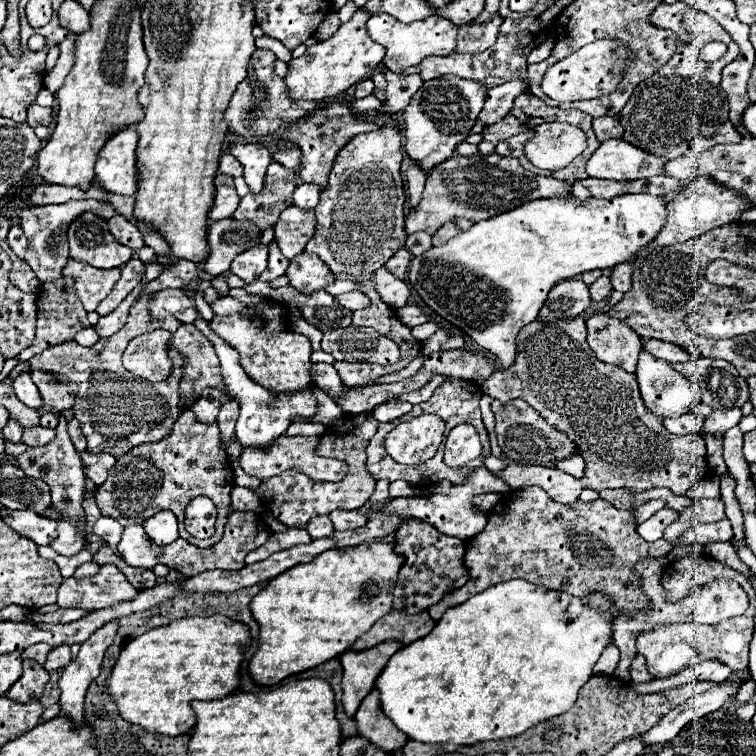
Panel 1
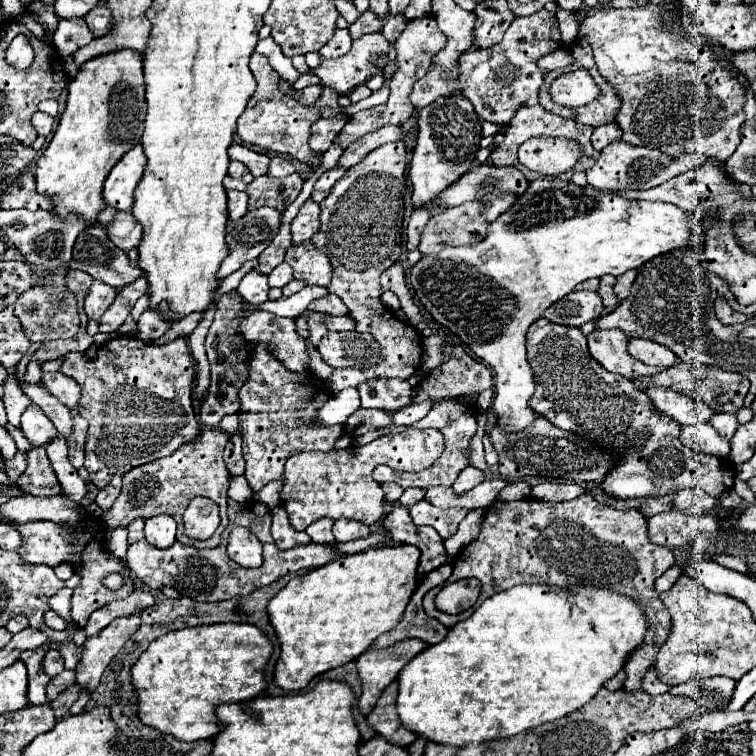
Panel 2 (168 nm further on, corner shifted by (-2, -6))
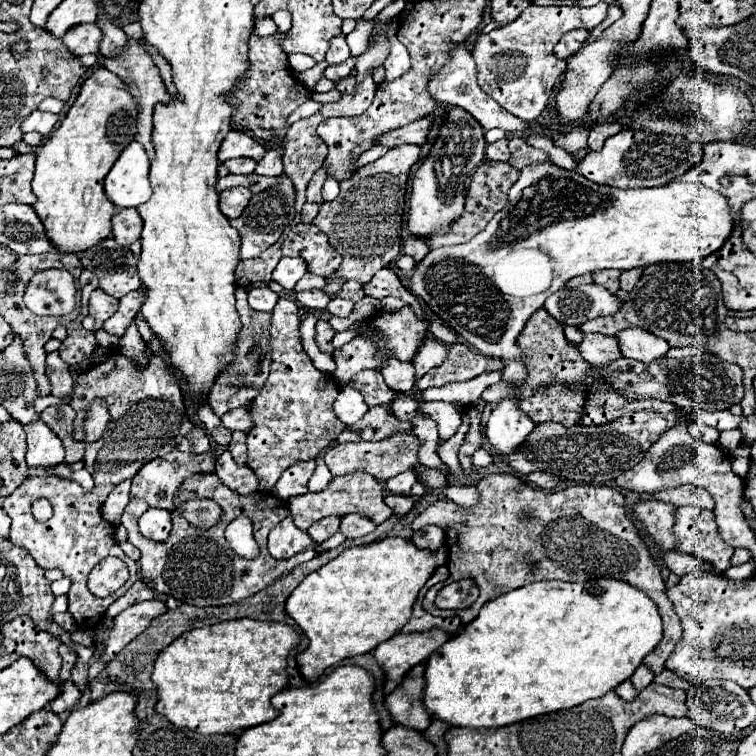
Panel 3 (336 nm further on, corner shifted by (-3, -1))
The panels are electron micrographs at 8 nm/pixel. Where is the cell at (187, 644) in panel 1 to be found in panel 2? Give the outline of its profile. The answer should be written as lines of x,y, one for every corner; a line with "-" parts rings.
202,624
168,632
150,642
148,650
144,650
132,666
132,686
138,696
138,718
146,726
152,726
162,734
170,734
180,742
212,738
220,730
220,724
214,718
214,708
220,702
246,702
264,690
264,666
270,654
270,640
254,624

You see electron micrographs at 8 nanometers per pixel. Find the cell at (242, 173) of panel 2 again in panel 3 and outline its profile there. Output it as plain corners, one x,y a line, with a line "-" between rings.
237,157
237,159
229,159
225,161
225,167
231,173
241,173
241,175
251,175
255,171
255,159
247,159
247,157

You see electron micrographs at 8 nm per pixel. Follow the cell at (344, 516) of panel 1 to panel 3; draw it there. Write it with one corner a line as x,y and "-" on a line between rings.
345,515
341,519
341,533
347,539
357,539
357,537
363,537
371,531
375,531
375,525
371,523
371,519
367,519
363,515

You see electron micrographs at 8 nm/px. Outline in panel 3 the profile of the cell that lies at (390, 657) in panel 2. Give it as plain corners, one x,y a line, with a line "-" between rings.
431,629
421,633
397,633
395,637
381,643
373,655
377,663
387,673
385,695
389,695
407,675
409,669
425,661
433,651
437,651
451,635
443,629

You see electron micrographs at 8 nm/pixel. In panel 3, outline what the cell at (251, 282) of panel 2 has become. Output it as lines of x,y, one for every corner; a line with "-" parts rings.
261,287
261,289
251,289
249,291
249,305
255,311
267,311
271,313
275,303
277,303
279,295
273,293
269,287

